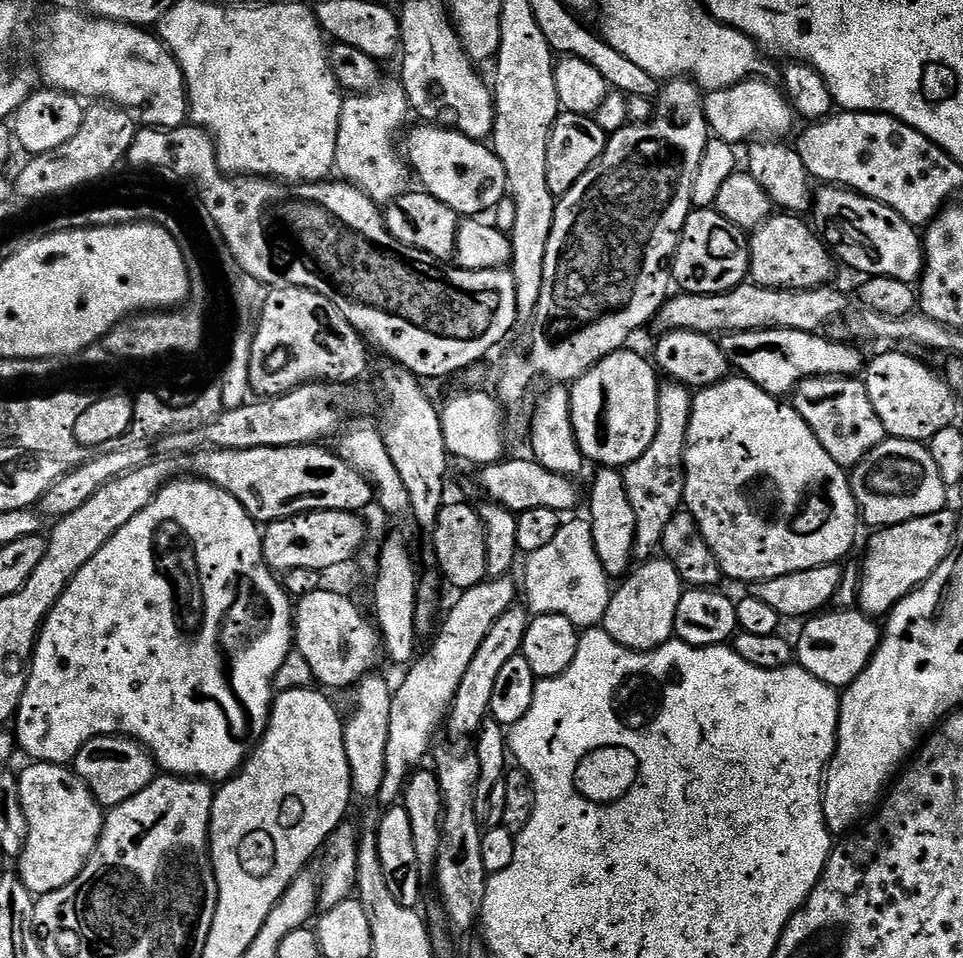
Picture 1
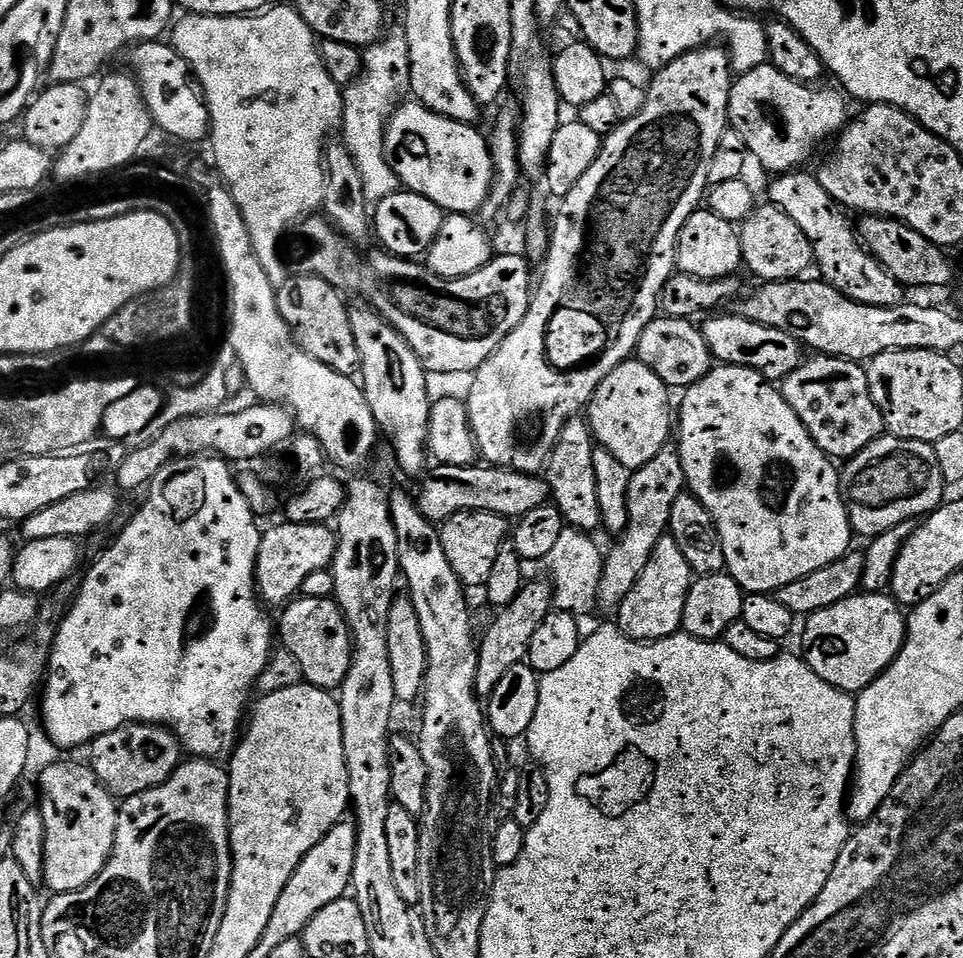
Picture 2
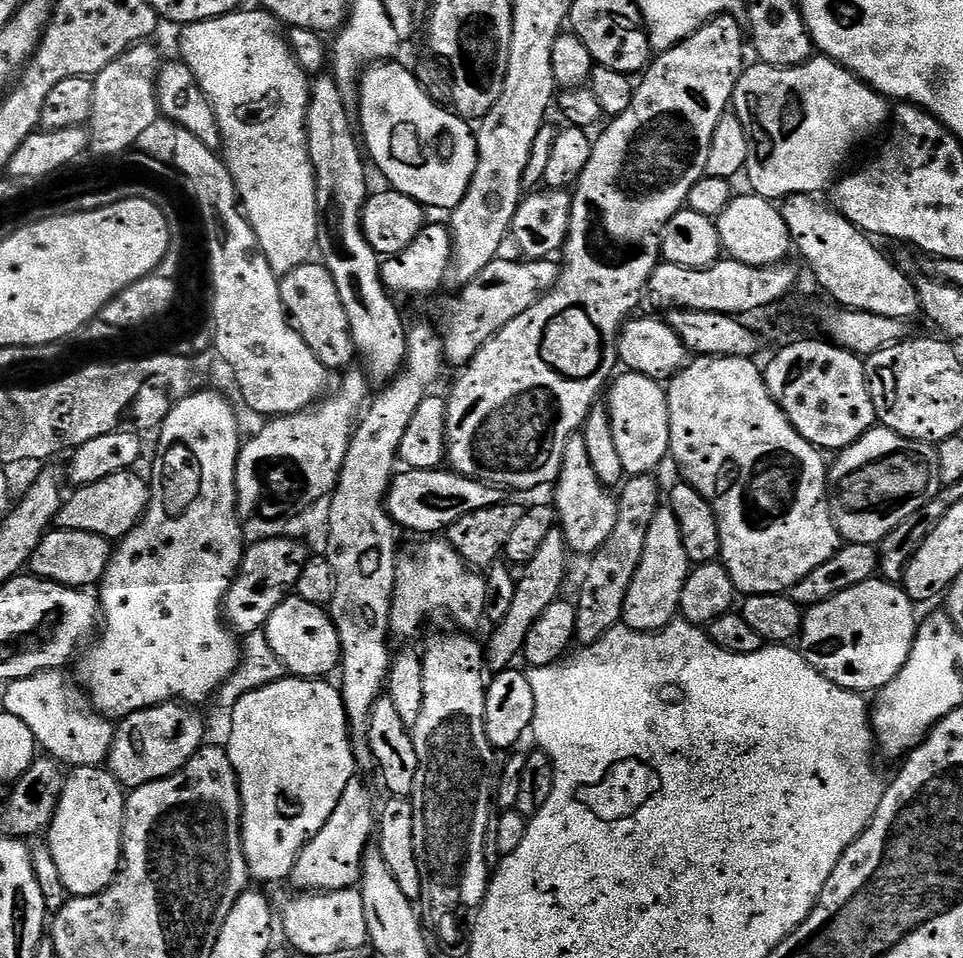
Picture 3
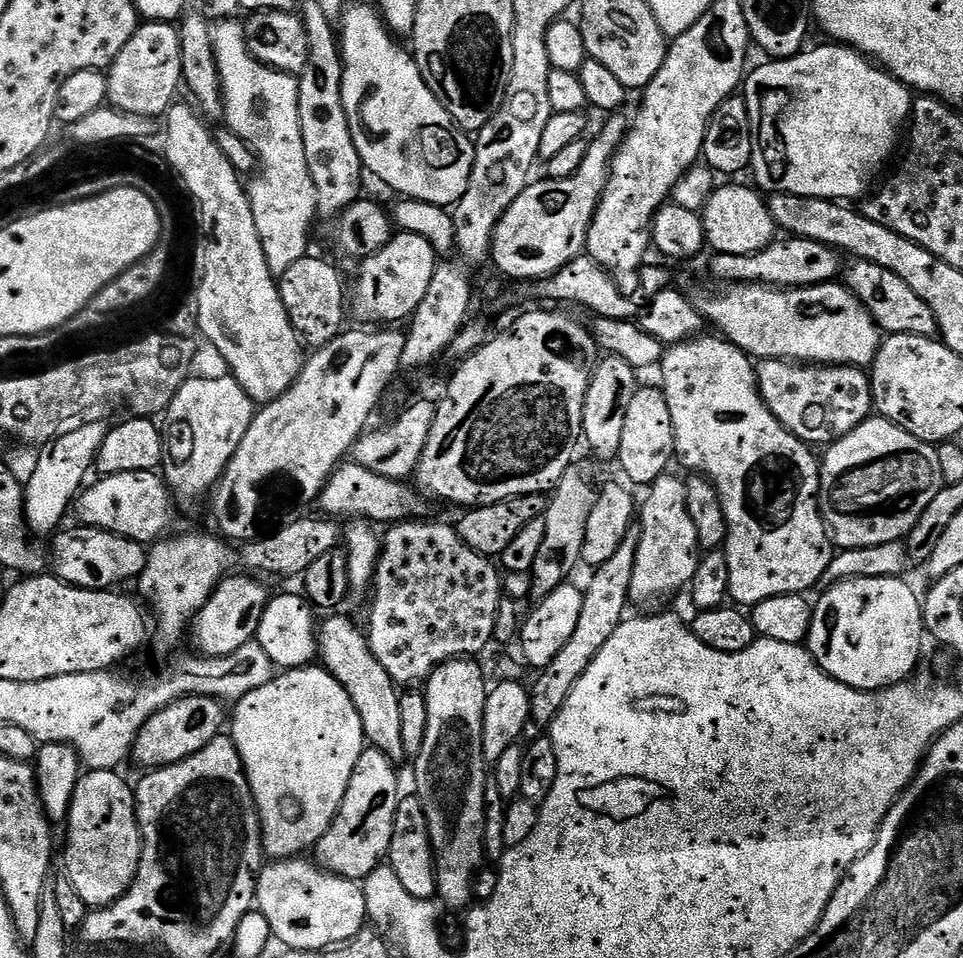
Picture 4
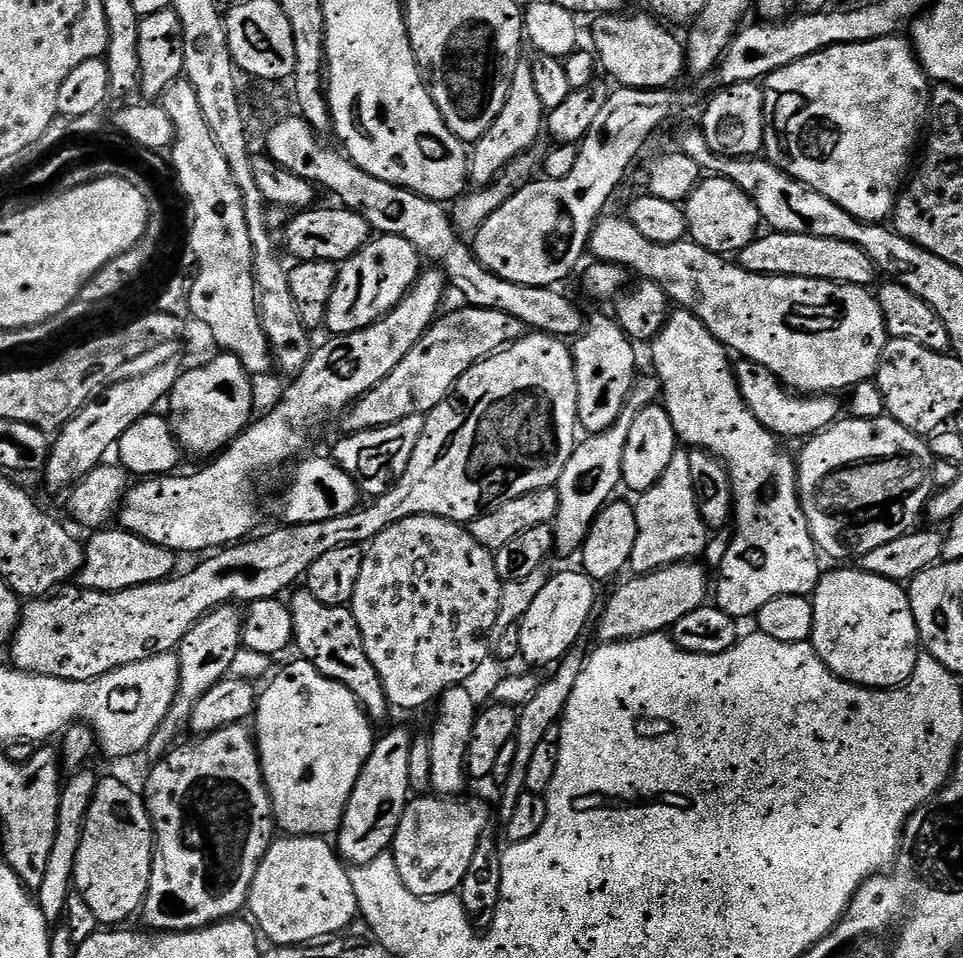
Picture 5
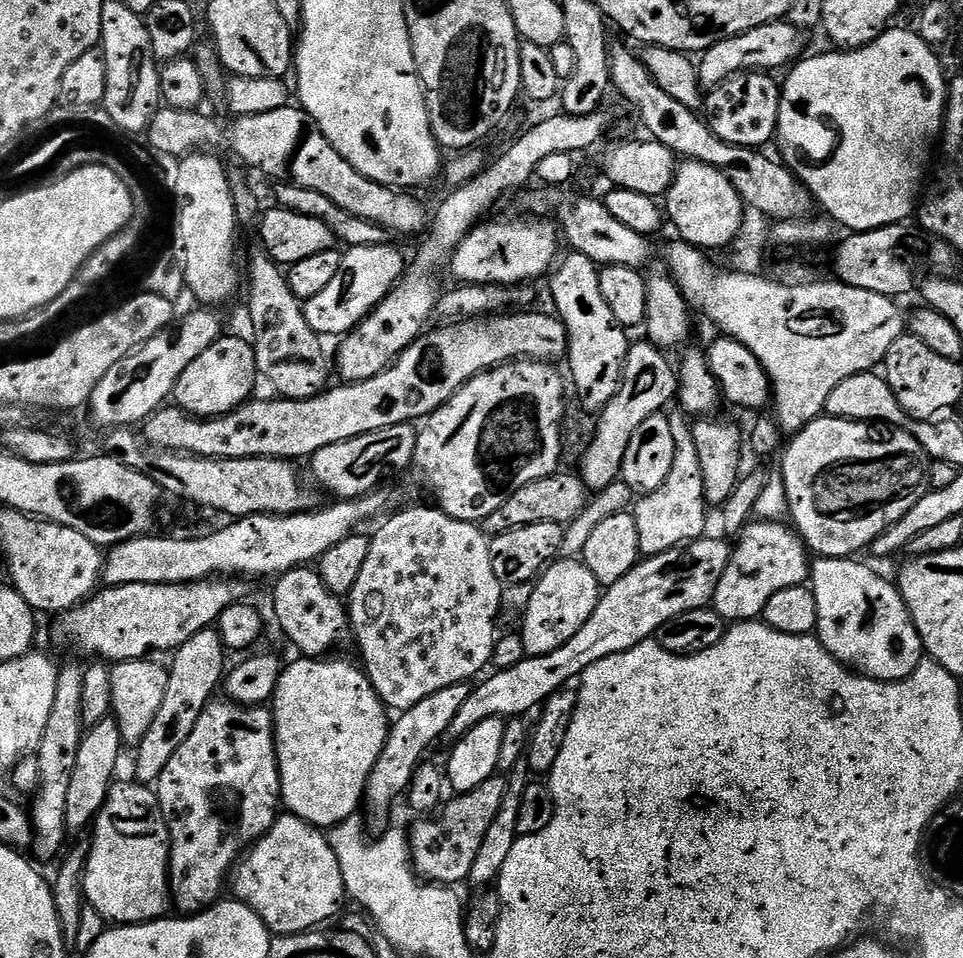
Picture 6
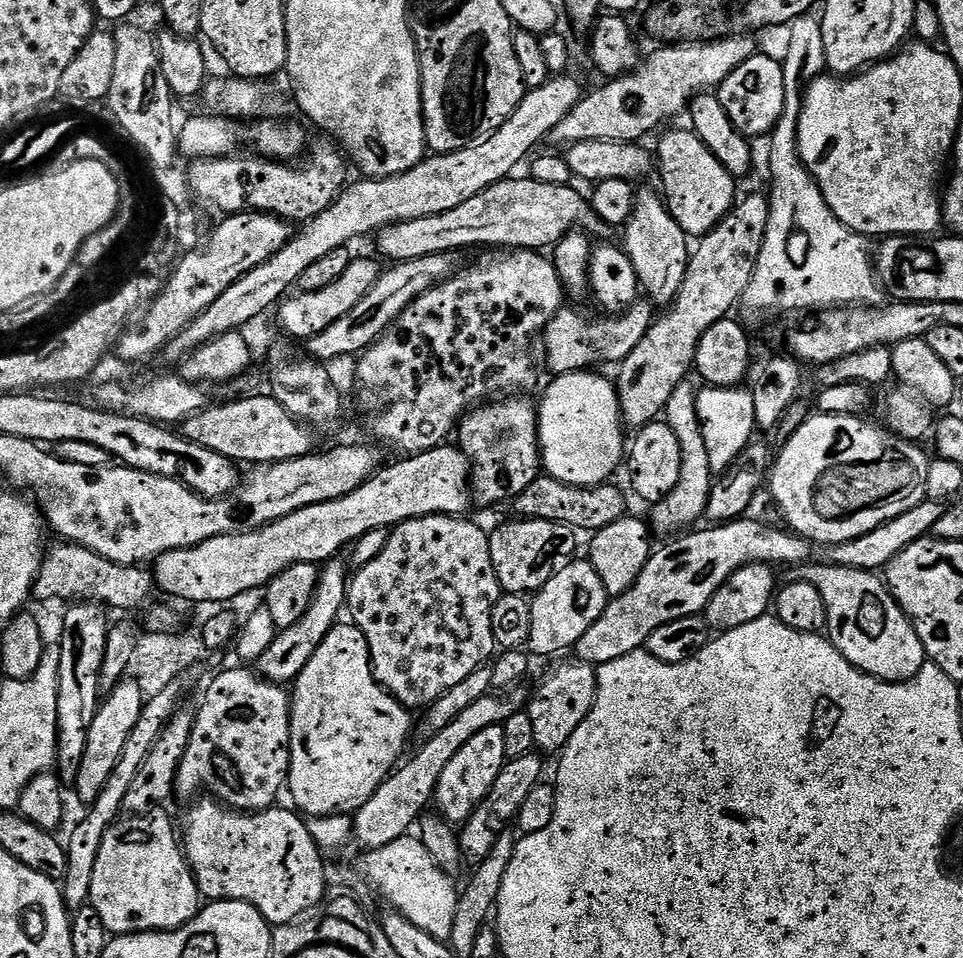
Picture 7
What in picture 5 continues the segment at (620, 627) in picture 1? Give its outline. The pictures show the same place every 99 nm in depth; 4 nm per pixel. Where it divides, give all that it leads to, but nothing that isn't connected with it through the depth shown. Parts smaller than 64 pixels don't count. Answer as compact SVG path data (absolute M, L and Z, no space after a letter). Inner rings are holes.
M678 450L674 458L670 458L670 466L642 493L635 501L636 521L638 522L638 538L634 538L634 554L631 571L636 574L656 572L668 564L683 564L703 557L710 530L704 524L702 514L698 510L696 483L690 478L690 458L688 452Z

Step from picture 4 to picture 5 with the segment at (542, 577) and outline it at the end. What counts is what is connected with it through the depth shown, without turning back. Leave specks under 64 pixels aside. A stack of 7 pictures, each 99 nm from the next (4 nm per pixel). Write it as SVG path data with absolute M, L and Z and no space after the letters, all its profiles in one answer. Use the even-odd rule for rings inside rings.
M654 374L637 375L618 422L614 422L610 430L593 432L584 438L588 440L581 439L577 443L574 454L570 454L570 462L566 462L562 470L560 481L554 485L558 494L558 514L551 525L556 539L555 551L557 553L572 556L575 552L577 555L583 549L584 540L590 534L596 515L617 495L616 487L618 489L621 487L624 479L622 458L626 454L626 438L630 438L630 426L634 426L634 418L642 410L657 403L661 396L660 379L657 376Z

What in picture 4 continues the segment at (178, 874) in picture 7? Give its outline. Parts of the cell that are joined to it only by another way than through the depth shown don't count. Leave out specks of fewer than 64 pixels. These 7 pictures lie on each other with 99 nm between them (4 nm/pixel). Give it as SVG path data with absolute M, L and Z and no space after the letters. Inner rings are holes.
M116 770L85 771L74 790L68 811L63 871L78 898L82 898L82 902L92 910L104 908L126 894L136 877L140 861L140 827L136 821L134 788L120 774Z

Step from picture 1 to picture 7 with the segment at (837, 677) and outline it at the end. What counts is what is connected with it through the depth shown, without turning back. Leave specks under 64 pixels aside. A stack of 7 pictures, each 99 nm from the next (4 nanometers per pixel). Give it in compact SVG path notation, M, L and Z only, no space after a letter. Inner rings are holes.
M812 562L803 569L802 576L818 586L818 594L822 594L822 602L826 602L828 639L859 672L880 680L903 682L922 670L926 662L922 642L879 575Z

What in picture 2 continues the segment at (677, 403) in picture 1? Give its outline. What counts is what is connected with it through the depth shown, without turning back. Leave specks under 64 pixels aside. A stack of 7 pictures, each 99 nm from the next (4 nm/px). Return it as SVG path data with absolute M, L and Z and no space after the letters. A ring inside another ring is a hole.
M666 446L646 462L646 466L635 469L628 478L628 521L626 528L618 533L616 545L607 549L604 565L600 571L600 581L596 584L596 602L602 609L619 609L620 603L630 594L634 582L646 570L646 562L650 562L650 554L654 554L654 546L668 532L670 510L680 493L685 491L686 481L680 453L675 447Z

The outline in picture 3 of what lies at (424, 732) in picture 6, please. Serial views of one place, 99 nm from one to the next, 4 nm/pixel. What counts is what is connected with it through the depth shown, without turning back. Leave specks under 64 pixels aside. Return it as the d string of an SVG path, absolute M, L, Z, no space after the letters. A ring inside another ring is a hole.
M353 778L346 786L346 790L342 790L342 798L338 798L338 806L334 806L334 814L330 814L326 826L322 826L322 830L318 830L318 834L314 834L314 838L308 841L308 845L301 850L290 877L290 884L304 894L337 892L347 888L356 888L360 882L364 851L373 843L377 828L378 800L376 804L371 790L360 781L360 778Z

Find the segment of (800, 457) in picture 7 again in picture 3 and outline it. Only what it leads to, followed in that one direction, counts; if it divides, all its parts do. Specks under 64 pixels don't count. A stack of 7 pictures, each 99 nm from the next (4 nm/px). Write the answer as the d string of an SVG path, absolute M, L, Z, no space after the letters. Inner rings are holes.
M883 426L871 428L866 435L858 438L858 442L854 442L849 448L843 449L837 456L840 457L834 462L831 461L828 470L828 505L832 511L832 520L836 523L836 529L840 531L841 537L849 544L879 545L880 541L886 538L886 534L890 534L890 530L894 530L894 526L898 526L898 522L906 522L906 518L910 518L910 514L922 510L922 506L926 506L926 502L931 500L937 491L938 462L936 461L935 447L930 444L923 444L921 440L907 440L904 436L899 436L896 432L891 432L889 428Z

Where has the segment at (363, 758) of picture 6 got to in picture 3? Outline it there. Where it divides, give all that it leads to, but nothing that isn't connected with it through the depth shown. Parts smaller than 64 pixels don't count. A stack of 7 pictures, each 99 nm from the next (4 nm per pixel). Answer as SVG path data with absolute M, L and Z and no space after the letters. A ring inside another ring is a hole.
M285 678L246 694L230 709L232 733L226 751L240 783L240 837L253 881L272 884L291 877L301 850L326 826L342 790L357 775L344 697L335 683L328 683L324 678Z

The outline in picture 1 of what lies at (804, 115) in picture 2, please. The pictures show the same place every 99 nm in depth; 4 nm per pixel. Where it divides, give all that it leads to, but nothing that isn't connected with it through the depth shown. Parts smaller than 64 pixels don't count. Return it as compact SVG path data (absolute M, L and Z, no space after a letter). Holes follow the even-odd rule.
M749 78L729 88L722 88L715 93L716 116L714 112L714 128L718 131L719 139L733 146L745 142L766 140L779 141L792 128L794 119L793 105L787 95L779 87L767 84L764 78Z

